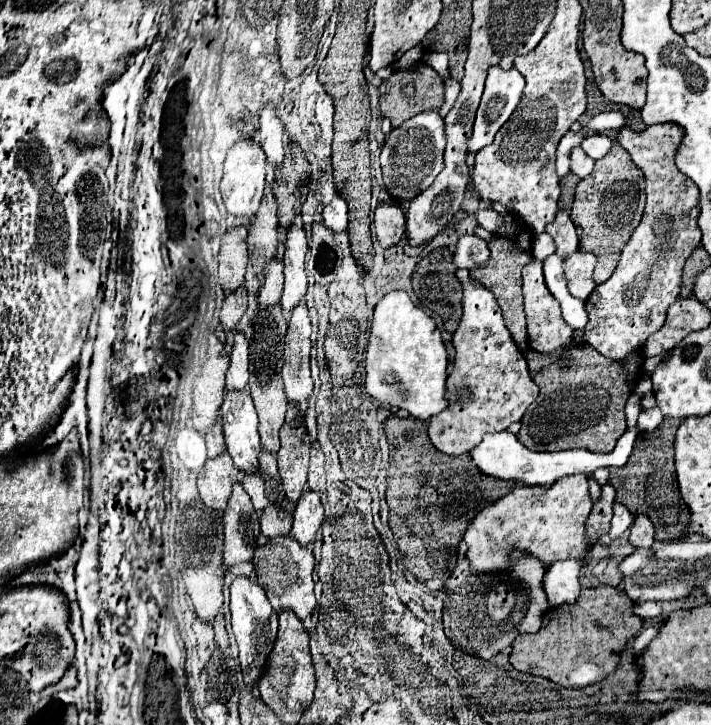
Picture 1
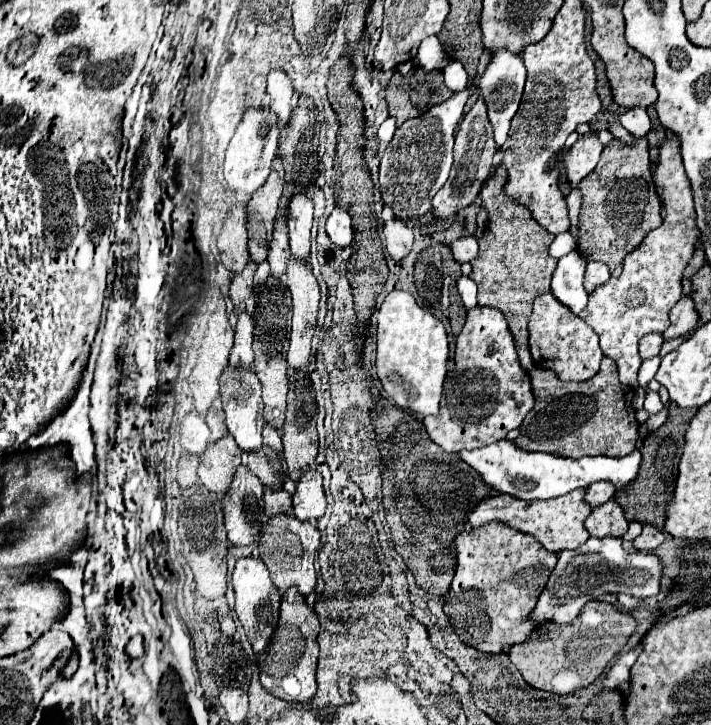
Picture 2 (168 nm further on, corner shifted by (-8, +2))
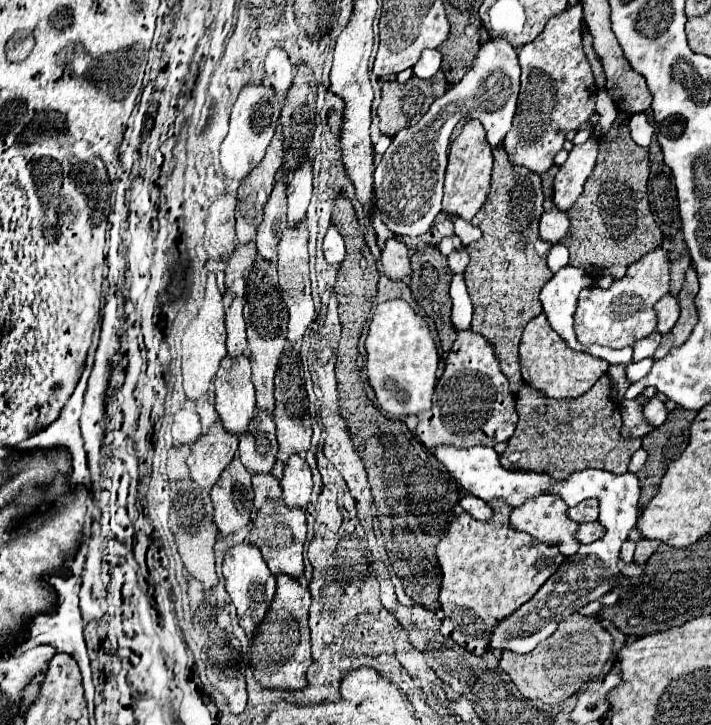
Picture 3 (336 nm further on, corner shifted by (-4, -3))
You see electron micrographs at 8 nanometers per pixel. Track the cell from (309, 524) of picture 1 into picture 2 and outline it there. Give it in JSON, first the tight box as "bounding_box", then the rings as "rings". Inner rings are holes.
{"bounding_box":[293,469,327,523],"rings":[[[307,469],[297,481],[297,493],[293,497],[293,515],[305,523],[317,523],[327,509],[323,491],[323,477],[315,469]]]}

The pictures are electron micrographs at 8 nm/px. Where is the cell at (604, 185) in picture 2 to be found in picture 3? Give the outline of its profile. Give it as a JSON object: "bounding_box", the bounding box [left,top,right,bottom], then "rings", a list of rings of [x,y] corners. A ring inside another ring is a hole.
{"bounding_box":[561,112,663,278],"rings":[[[619,112],[607,134],[597,138],[599,156],[591,176],[585,182],[583,194],[569,208],[569,232],[561,244],[569,248],[569,264],[583,268],[591,278],[605,274],[623,278],[627,268],[661,246],[663,234],[653,220],[647,200],[649,180],[649,150],[641,148],[629,136],[629,114]]]}

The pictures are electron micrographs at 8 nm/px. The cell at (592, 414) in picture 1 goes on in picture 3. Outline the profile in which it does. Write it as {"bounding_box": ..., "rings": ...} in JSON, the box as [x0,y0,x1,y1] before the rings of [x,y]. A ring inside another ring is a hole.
{"bounding_box":[499,376,641,480],"rings":[[[601,376],[597,384],[581,398],[553,400],[523,384],[517,394],[519,424],[507,442],[505,452],[499,456],[501,466],[507,470],[549,474],[555,480],[565,480],[569,474],[585,468],[625,474],[633,452],[641,448],[641,440],[621,438],[621,412],[609,398],[609,390],[609,378]]]}

